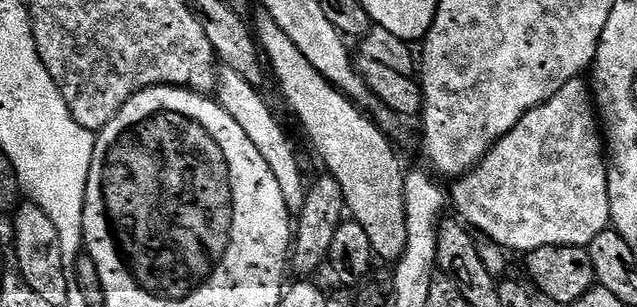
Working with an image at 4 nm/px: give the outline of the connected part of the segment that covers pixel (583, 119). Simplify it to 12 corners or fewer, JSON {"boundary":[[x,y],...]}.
{"boundary":[[583,78],[527,111],[450,203],[512,253],[612,221]]}

